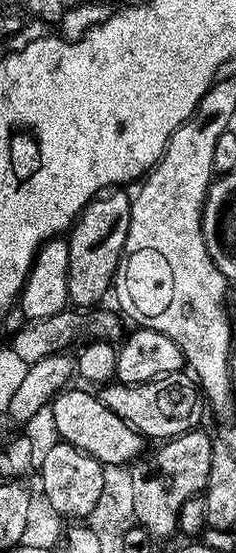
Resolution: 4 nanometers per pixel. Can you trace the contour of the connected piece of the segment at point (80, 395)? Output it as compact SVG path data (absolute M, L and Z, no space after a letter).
M63 390L52 400L54 427L58 430L57 438L70 443L84 454L92 456L99 463L110 469L118 469L121 463L130 463L142 451L143 436L128 423L106 408L97 394L86 391Z

